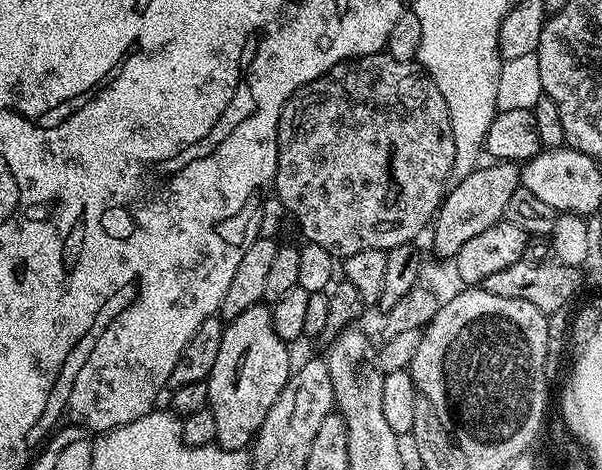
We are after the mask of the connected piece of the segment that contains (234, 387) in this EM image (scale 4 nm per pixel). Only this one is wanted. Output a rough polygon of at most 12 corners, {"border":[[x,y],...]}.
{"border":[[265,304],[222,330],[206,378],[217,444],[245,450],[292,364]]}

